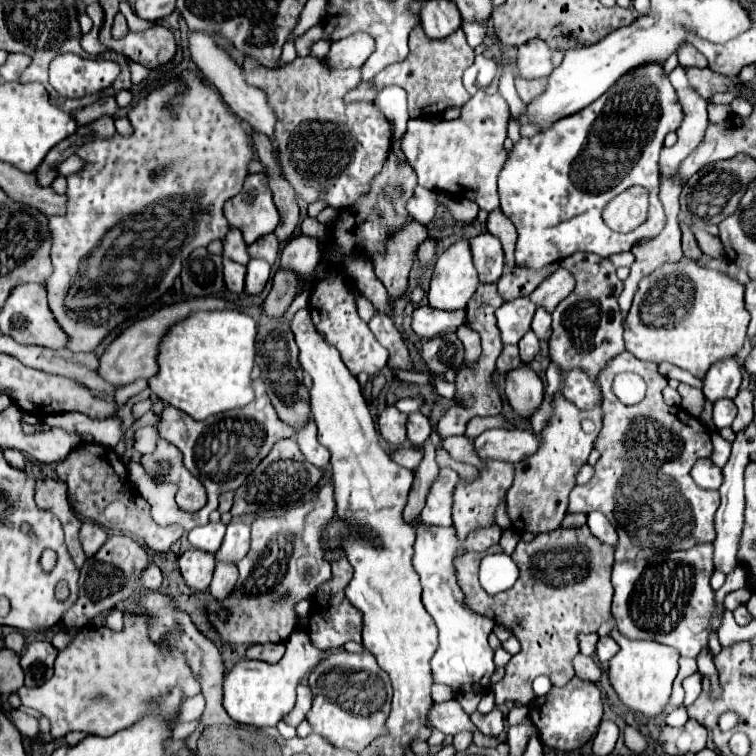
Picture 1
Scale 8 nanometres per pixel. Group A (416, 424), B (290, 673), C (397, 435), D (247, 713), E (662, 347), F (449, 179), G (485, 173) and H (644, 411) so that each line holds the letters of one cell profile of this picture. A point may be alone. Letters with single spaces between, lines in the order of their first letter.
A
B D
C
E
F G
H

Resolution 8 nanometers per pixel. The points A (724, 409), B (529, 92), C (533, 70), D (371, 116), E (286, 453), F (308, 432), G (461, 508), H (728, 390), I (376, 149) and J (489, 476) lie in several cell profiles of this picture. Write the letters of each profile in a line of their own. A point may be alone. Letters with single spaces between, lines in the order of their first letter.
A
B
C
D I
E
F
G J
H

